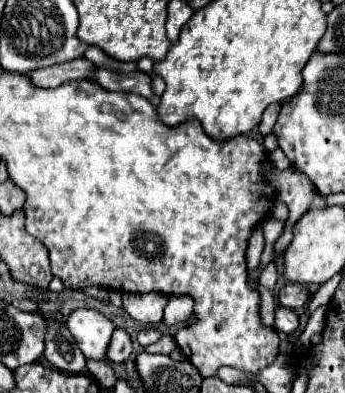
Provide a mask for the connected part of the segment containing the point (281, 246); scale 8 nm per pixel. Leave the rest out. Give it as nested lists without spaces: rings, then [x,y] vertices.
[[[267,165],[265,167],[265,173],[275,183],[277,199],[283,201],[283,203],[287,203],[287,207],[289,207],[289,219],[285,221],[283,235],[273,243],[273,249],[275,249],[273,261],[275,261],[275,257],[283,255],[287,251],[287,245],[291,245],[291,237],[293,237],[291,227],[309,209],[311,201],[317,195],[317,189],[311,183],[311,179],[305,173],[297,171],[295,167],[289,167],[285,171],[279,171],[275,165],[271,165],[271,167]]]

